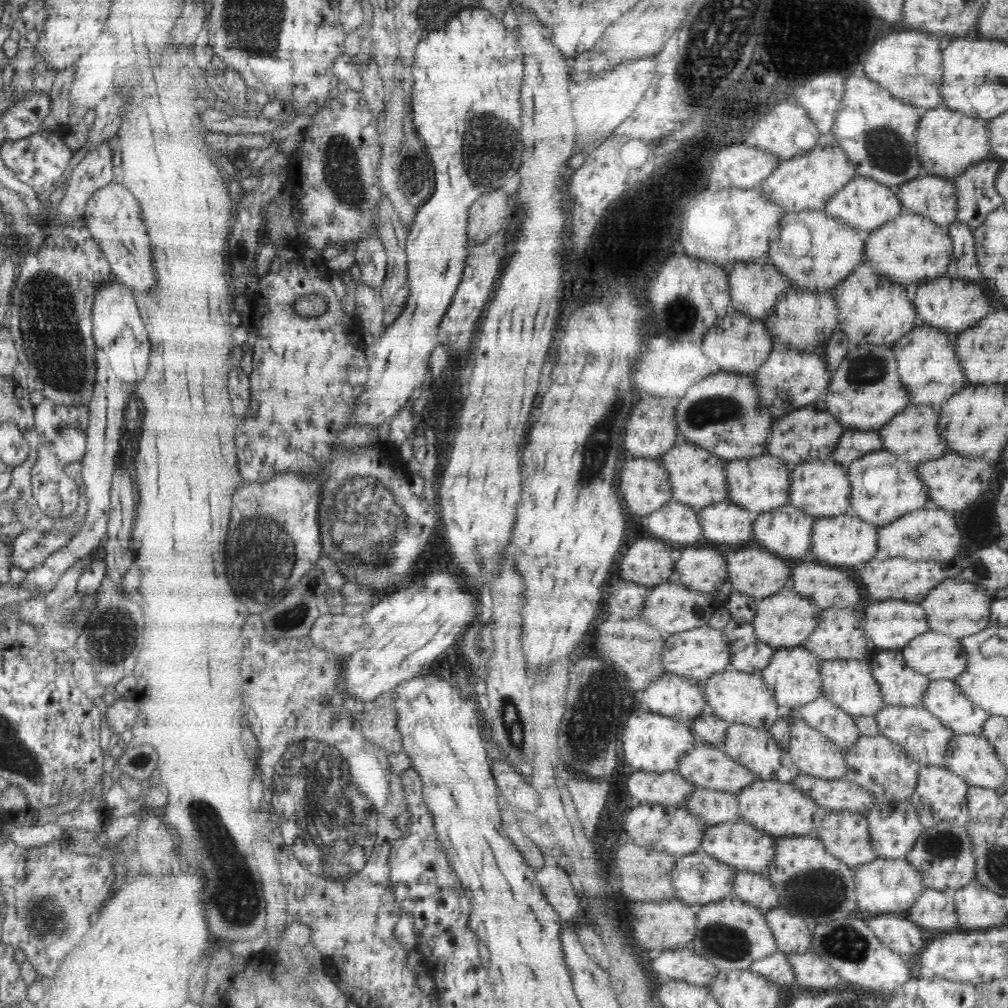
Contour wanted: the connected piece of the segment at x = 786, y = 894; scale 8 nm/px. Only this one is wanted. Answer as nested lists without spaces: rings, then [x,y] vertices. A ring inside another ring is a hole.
[[[810,834],[775,837],[773,843],[775,856],[766,869],[765,876],[780,893],[782,907],[811,919],[830,918],[841,912],[855,913],[852,871],[830,855],[818,837]]]

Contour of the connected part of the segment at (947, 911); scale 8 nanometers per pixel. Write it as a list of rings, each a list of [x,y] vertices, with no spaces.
[[[924,887],[918,900],[911,904],[905,915],[928,936],[959,930],[951,892]]]

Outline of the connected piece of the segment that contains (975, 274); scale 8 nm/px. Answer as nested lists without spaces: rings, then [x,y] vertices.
[[[957,218],[945,227],[953,244],[953,253],[947,266],[946,276],[961,279],[962,282],[982,282],[983,274],[977,265],[973,228]]]

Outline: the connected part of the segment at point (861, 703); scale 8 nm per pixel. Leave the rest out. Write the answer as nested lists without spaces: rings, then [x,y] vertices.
[[[868,658],[825,659],[819,666],[822,694],[852,717],[868,725],[885,705],[878,683],[871,673]]]

